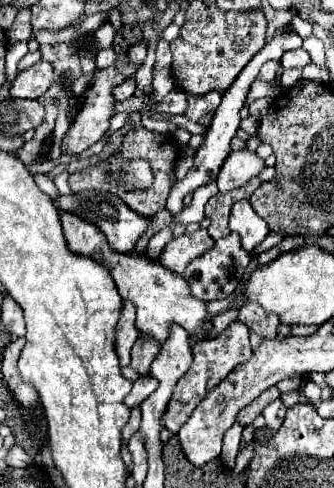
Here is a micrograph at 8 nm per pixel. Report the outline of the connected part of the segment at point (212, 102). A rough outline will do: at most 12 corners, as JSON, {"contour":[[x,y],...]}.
{"contour":[[187,93],[187,119],[209,125],[221,103],[219,93]]}

